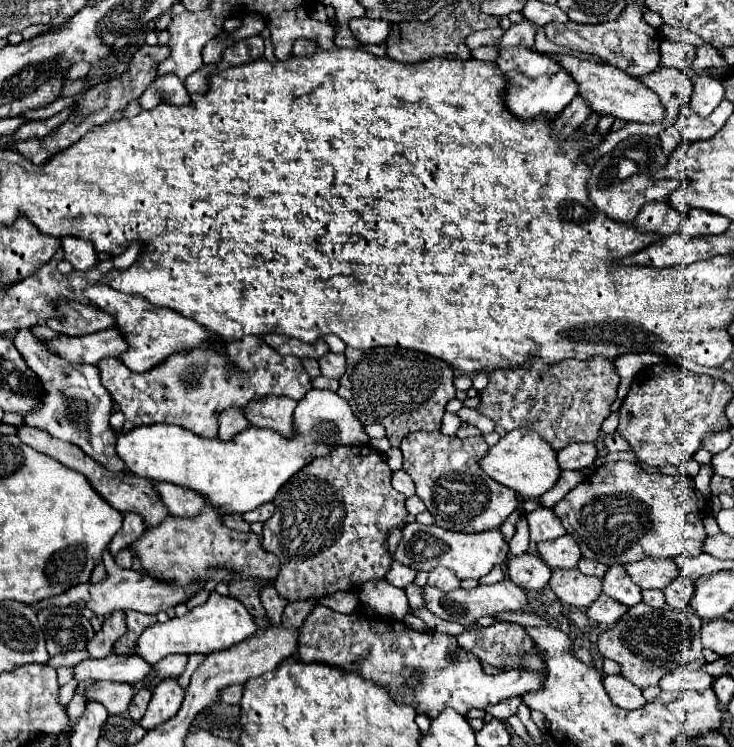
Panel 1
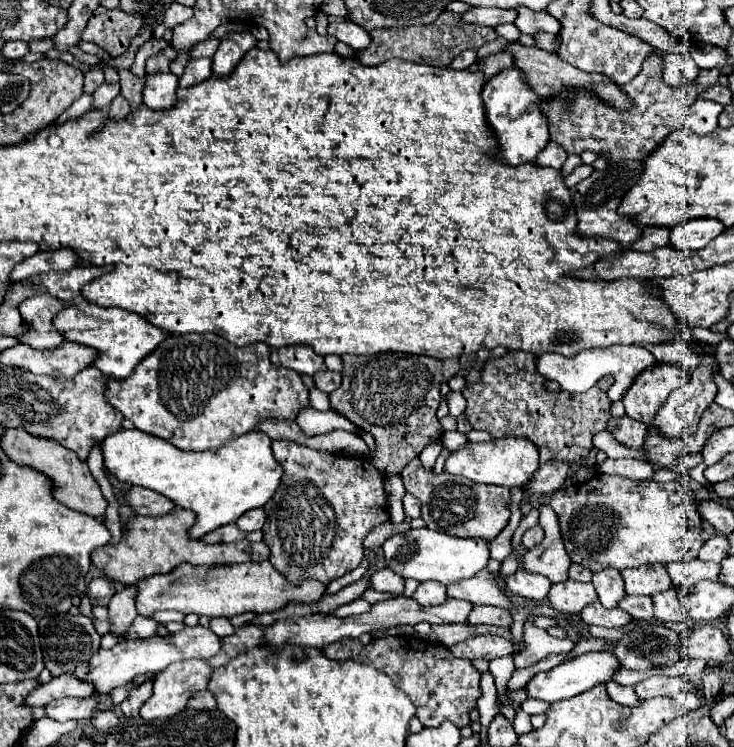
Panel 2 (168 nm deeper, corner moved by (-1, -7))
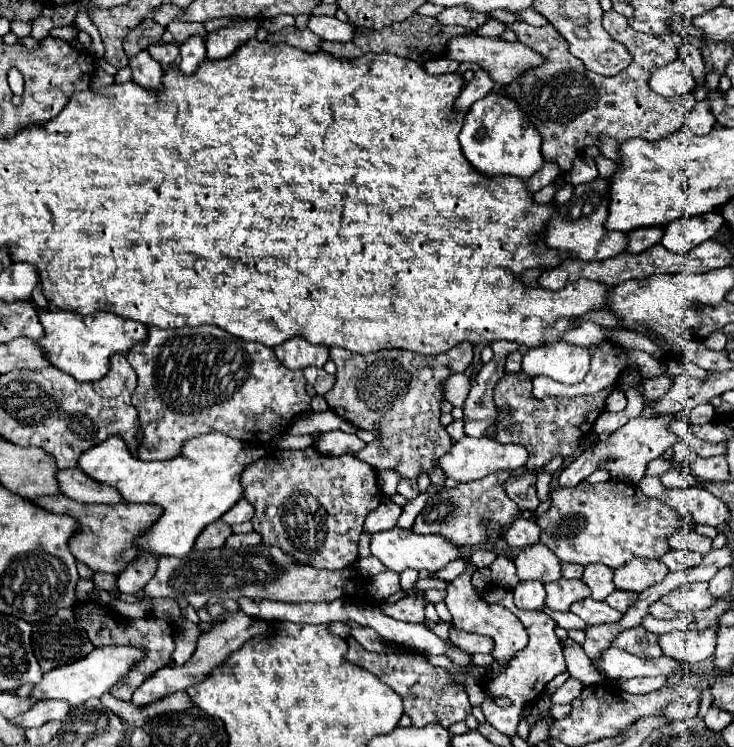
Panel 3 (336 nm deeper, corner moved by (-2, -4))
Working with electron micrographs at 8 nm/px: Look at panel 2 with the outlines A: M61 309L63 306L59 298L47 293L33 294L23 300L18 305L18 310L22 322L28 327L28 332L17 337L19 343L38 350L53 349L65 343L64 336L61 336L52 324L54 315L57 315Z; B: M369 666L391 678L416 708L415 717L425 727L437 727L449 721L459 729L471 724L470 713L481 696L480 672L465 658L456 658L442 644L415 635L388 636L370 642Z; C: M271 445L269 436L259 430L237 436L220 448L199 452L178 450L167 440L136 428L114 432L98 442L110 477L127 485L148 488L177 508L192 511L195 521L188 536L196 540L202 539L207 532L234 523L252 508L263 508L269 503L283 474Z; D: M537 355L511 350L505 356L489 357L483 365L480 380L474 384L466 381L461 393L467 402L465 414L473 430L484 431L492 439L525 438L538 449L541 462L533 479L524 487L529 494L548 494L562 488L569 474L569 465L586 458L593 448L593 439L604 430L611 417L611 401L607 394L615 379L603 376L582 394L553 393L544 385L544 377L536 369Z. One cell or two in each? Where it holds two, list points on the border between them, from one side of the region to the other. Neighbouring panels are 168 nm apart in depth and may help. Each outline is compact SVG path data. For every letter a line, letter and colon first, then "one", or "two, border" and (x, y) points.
A: one
B: one
C: one
D: two, border (541, 463), (559, 460), (566, 461), (569, 464)

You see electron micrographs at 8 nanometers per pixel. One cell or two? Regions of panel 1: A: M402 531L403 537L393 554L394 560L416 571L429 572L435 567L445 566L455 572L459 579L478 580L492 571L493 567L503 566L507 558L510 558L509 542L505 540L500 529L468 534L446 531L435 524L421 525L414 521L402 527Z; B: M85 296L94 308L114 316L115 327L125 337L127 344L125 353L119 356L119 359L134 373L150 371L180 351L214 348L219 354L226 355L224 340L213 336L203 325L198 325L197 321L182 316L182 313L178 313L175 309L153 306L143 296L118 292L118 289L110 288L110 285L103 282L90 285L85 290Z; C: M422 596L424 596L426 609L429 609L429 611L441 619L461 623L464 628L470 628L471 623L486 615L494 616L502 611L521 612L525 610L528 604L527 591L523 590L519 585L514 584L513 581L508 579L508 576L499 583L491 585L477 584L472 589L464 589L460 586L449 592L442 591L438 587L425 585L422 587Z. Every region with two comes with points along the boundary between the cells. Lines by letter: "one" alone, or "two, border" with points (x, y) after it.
A: one
B: one
C: one

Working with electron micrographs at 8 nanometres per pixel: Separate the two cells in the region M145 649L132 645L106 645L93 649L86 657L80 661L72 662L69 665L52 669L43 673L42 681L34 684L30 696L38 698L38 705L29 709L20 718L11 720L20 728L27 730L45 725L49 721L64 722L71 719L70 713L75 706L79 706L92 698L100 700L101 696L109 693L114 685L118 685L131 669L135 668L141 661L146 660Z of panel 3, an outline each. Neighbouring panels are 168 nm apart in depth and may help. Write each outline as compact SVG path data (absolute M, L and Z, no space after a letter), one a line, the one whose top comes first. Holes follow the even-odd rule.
M106 645L93 649L80 661L72 662L69 665L52 669L43 673L42 681L34 684L30 696L38 700L57 699L67 701L73 708L79 706L92 698L100 700L101 696L109 693L114 685L118 685L131 669L135 668L141 661L146 660L145 649L132 645Z
M57 699L38 700L38 705L29 709L20 718L11 720L20 728L27 730L45 725L49 721L64 722L71 719L70 713L73 707L67 701Z

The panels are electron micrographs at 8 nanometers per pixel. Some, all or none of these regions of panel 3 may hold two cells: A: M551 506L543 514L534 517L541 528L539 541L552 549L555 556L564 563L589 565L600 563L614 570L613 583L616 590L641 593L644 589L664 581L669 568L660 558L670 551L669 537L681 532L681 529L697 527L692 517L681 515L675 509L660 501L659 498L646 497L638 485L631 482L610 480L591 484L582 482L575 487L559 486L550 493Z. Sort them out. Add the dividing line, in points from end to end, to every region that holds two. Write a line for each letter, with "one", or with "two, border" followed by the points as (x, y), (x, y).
A: two, border (659, 560), (657, 558), (638, 557), (629, 560), (614, 570)

